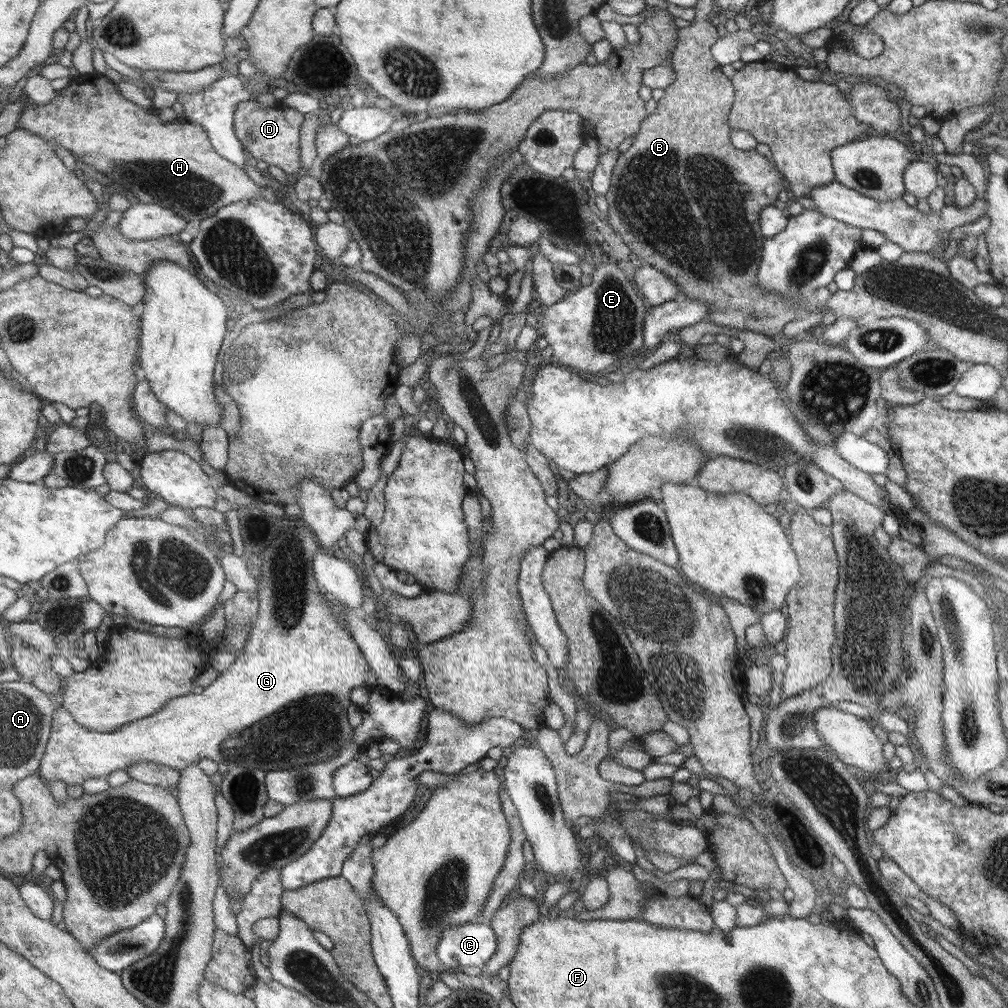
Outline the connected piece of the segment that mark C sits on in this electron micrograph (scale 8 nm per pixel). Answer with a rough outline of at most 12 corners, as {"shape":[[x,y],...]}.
{"shape":[[478,921],[450,926],[435,946],[445,967],[485,968],[494,932]]}

